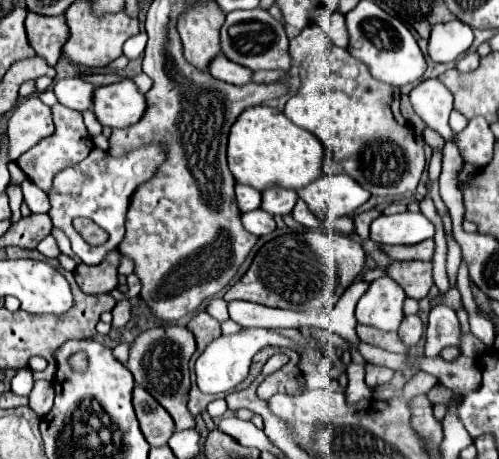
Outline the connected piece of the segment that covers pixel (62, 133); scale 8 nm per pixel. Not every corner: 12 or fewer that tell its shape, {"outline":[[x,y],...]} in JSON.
{"outline":[[56,103],[56,131],[16,161],[50,191],[52,175],[94,149],[82,113]]}

